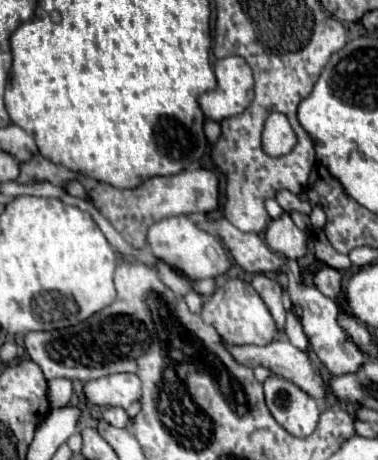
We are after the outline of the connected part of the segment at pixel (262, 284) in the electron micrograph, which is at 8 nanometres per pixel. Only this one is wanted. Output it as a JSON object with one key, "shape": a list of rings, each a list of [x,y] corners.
{"shape":[[[254,274],[252,278],[252,286],[256,288],[256,292],[264,298],[264,302],[268,304],[276,324],[280,330],[284,330],[284,322],[286,322],[286,312],[282,308],[282,288],[276,280],[264,276],[264,274]]]}

